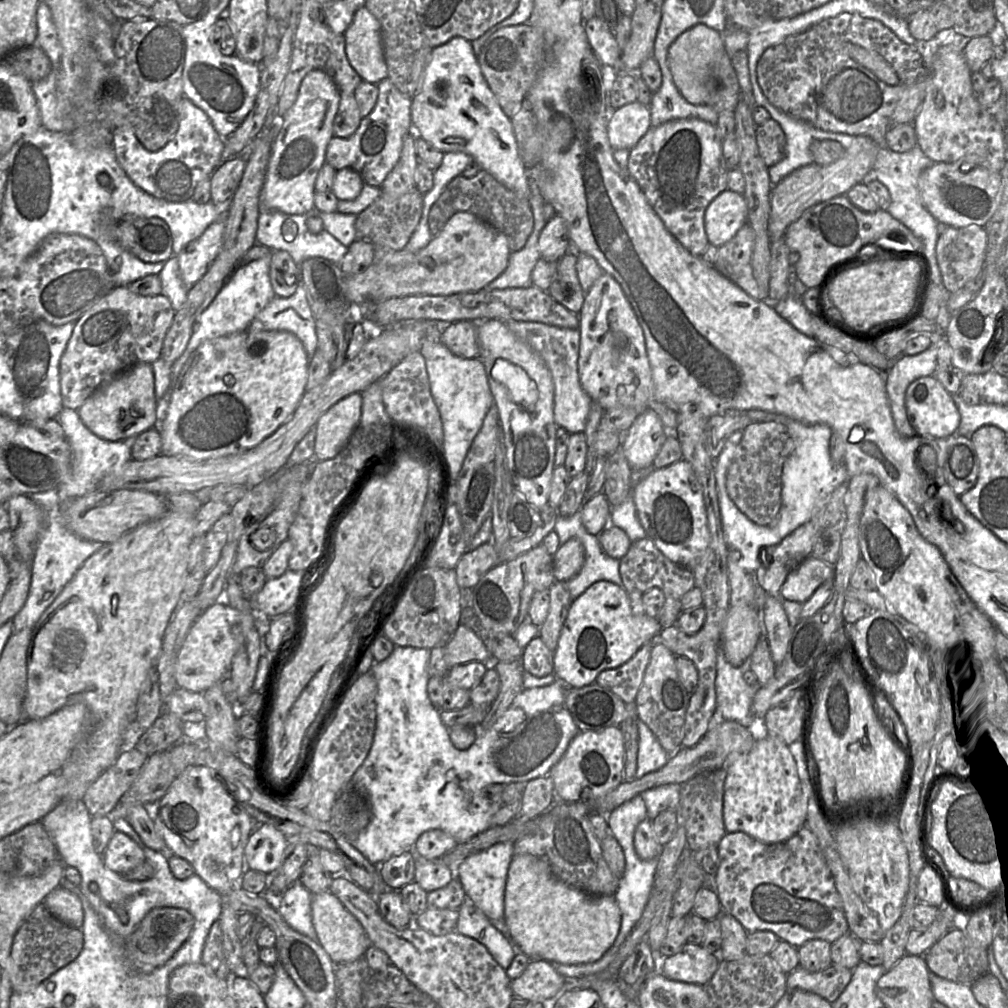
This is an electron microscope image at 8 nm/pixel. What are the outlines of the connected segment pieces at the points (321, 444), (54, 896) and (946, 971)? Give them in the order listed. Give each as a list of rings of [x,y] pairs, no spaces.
[[[353,393],[341,399],[318,419],[314,460],[334,458],[347,444],[361,417],[362,396]]]
[[[59,886],[45,898],[43,904],[54,917],[63,923],[73,928],[82,927],[84,912],[76,894]]]
[[[952,929],[937,941],[924,955],[930,973],[947,980],[973,984],[978,978],[989,972],[987,949],[974,942],[961,929]]]

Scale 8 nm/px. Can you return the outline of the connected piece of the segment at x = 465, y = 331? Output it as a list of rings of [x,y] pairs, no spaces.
[[[464,320],[444,325],[440,343],[458,357],[480,358],[477,323],[475,322]]]

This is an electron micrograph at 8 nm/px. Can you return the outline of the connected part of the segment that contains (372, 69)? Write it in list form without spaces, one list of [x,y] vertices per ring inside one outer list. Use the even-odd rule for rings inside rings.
[[[365,6],[359,8],[348,29],[344,32],[347,58],[363,81],[378,84],[388,77],[388,68],[384,55],[382,30],[379,21]]]

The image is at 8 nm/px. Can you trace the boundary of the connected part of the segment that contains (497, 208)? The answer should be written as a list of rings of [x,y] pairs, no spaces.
[[[483,169],[472,178],[457,176],[445,187],[431,207],[428,216],[429,229],[433,237],[437,236],[448,220],[458,212],[472,213],[502,232],[508,240],[511,253],[525,246],[534,227],[533,213],[528,199],[519,197]]]

